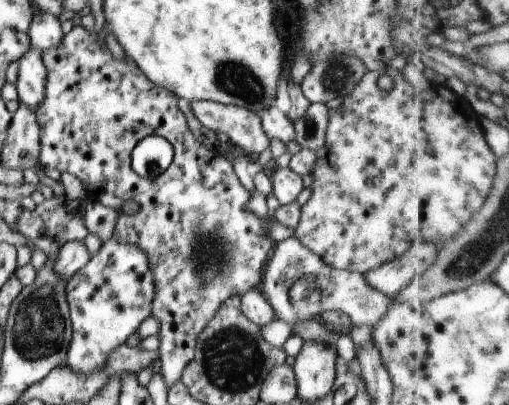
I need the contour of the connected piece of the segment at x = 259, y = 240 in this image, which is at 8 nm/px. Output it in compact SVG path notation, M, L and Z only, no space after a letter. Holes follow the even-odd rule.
M78 25L72 27L69 33L63 36L63 41L49 49L43 51L41 54L41 62L43 63L44 69L46 70L45 88L43 89L43 99L41 103L37 105L35 109L35 118L37 119L37 125L39 125L39 134L41 135L41 149L40 149L40 163L39 167L51 167L56 169L59 173L69 173L74 177L77 177L81 183L85 185L85 200L92 200L93 203L101 203L105 207L111 207L111 209L117 212L117 220L112 232L115 235L117 241L127 241L127 243L135 243L137 247L145 251L147 259L149 259L149 269L151 269L151 275L153 275L153 283L155 283L155 297L151 301L151 313L154 319L157 319L159 323L159 331L157 331L159 337L158 360L161 365L160 375L162 376L163 383L166 389L169 389L173 383L177 383L180 380L181 373L185 369L185 365L193 359L195 353L194 349L198 343L197 337L201 331L205 329L207 323L215 317L217 309L224 304L231 295L245 294L252 288L258 288L259 281L261 280L262 268L265 266L266 260L270 257L272 248L274 247L271 237L265 236L265 227L263 223L259 221L259 217L255 217L250 212L246 205L250 199L250 194L240 185L235 173L233 173L232 163L226 158L226 156L220 155L215 149L205 147L202 143L195 141L193 135L188 129L185 117L183 113L177 108L177 97L173 93L166 92L165 90L154 86L150 83L149 79L142 75L142 72L137 68L137 65L129 59L129 57L123 57L123 59L115 59L113 55L108 51L103 42L105 33L87 31ZM149 135L157 135L163 137L169 145L171 145L173 155L172 161L169 167L162 173L159 173L156 177L151 179L145 179L139 177L137 173L133 172L130 167L130 156L132 147L136 146L138 140L142 137ZM131 199L139 206L139 210L135 215L127 216L121 211L124 202Z

